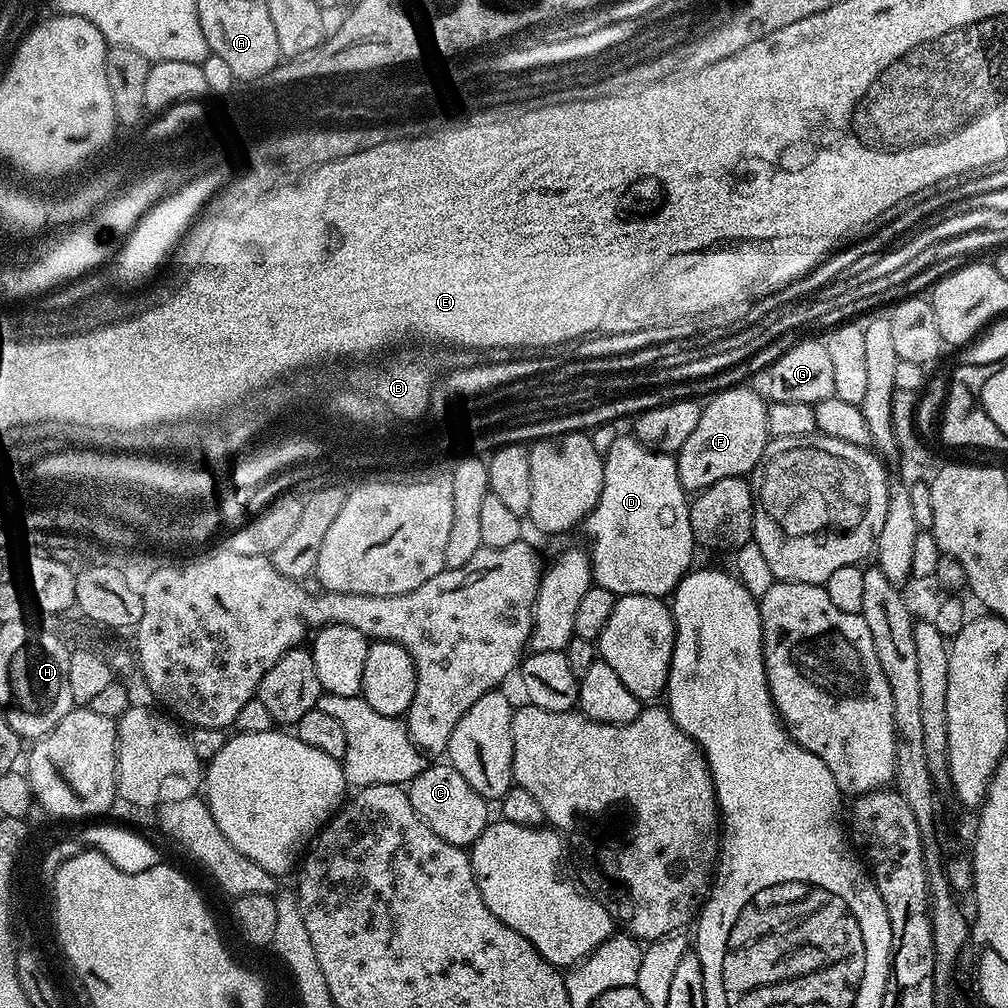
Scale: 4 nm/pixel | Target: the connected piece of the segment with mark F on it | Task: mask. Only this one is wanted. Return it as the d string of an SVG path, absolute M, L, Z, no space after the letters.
M748 386L727 388L715 393L703 405L702 415L698 418L698 426L694 426L690 438L686 438L686 442L682 442L679 452L675 453L678 478L682 482L685 492L695 494L706 486L714 486L714 482L722 482L722 478L747 477L756 469L756 463L762 458L770 439L768 404L765 397L759 391L757 392L751 392Z

